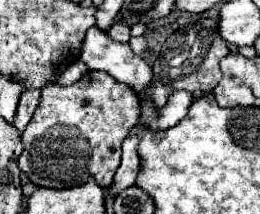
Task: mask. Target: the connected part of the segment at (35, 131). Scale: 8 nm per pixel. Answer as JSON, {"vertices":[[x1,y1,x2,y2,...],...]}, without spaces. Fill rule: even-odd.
{"vertices":[[88,71,80,81,68,87,50,83,42,89,40,105,36,107,34,117,28,123,26,131,22,133,24,151,18,159,18,167,22,173,28,175,28,179,36,187,68,189,84,185,88,179,96,179,100,187,108,187,120,165,122,141,126,139,130,129,138,125,138,117,140,101,136,99,136,93,128,85,110,77,106,71]]}

